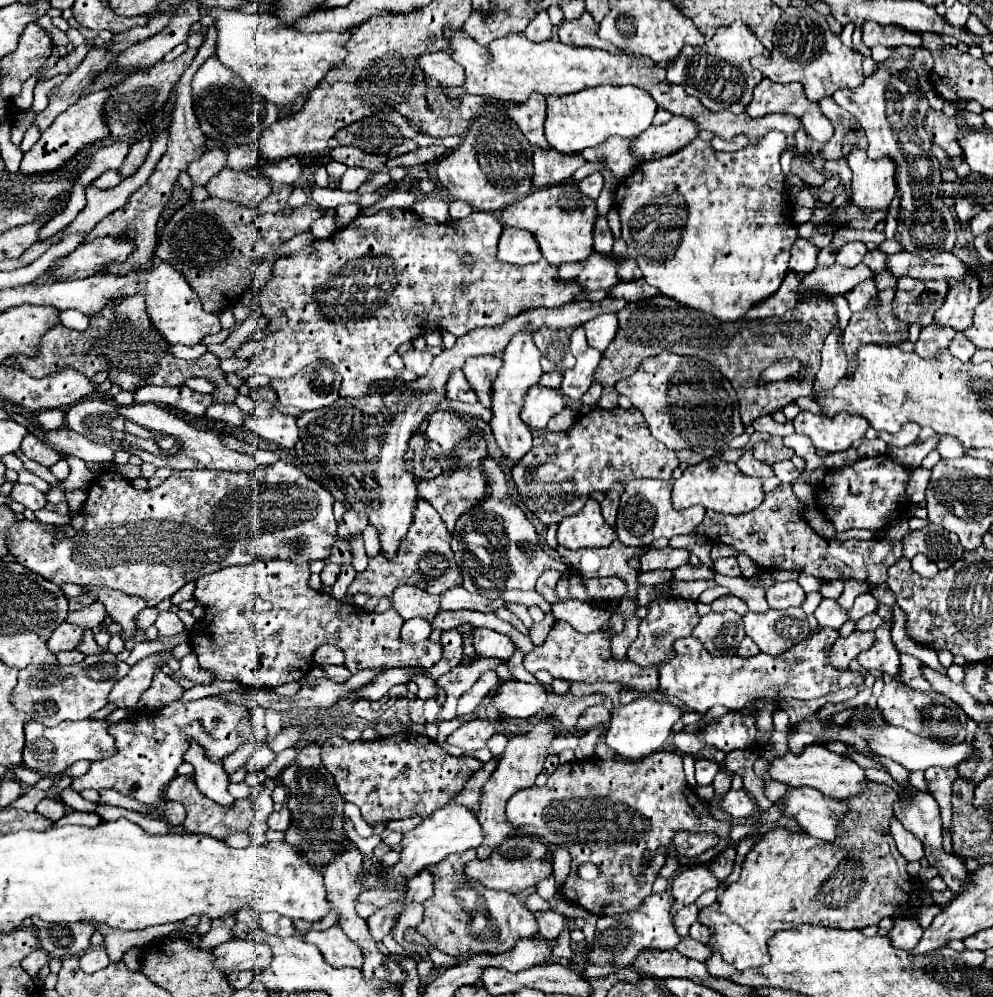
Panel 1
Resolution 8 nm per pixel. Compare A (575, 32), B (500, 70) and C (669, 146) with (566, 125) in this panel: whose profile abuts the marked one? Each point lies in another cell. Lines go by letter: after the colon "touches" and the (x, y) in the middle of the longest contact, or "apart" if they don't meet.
A: apart
B: touches (609, 85)
C: touches (640, 132)

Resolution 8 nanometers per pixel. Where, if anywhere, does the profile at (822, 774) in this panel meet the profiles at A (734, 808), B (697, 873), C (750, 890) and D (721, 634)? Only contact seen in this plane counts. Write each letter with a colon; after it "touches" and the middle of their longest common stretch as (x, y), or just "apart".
A: apart
B: apart
C: touches (863, 791)
D: apart

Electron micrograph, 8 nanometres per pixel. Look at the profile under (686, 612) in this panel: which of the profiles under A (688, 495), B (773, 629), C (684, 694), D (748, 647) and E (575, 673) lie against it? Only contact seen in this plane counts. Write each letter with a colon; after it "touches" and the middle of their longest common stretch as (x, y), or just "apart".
A: apart
B: apart
C: touches (675, 650)
D: apart
E: touches (640, 665)

